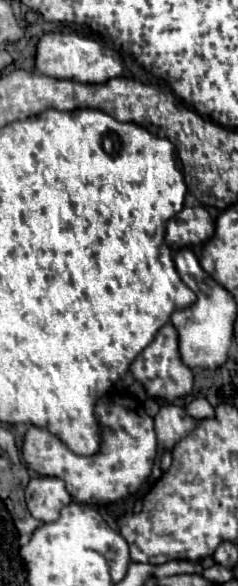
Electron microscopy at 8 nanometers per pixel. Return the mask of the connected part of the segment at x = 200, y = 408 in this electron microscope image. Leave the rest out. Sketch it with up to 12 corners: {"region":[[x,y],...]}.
{"region":[[205,398],[187,406],[193,418],[215,418],[213,406]]}

